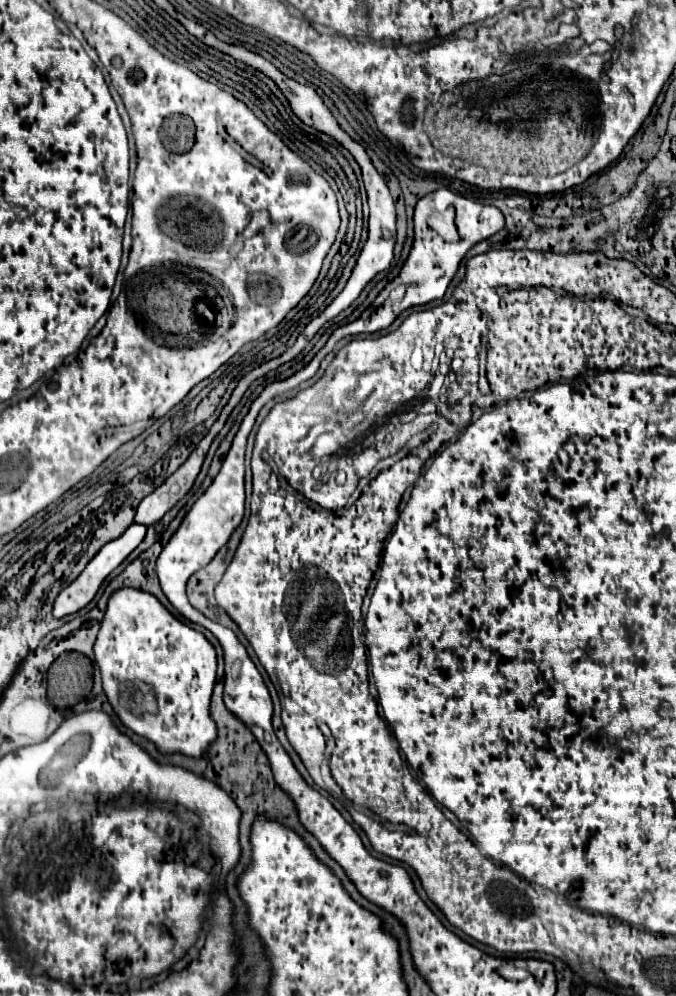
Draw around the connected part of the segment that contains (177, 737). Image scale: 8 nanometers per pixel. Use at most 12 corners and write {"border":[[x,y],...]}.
{"border":[[120,588],[94,654],[126,728],[200,758],[216,652]]}

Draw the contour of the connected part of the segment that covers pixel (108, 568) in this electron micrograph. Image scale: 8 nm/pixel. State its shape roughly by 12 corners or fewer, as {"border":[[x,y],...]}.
{"border":[[132,524],[100,548],[60,592],[54,616],[82,610],[100,584],[144,540],[146,526]]}

